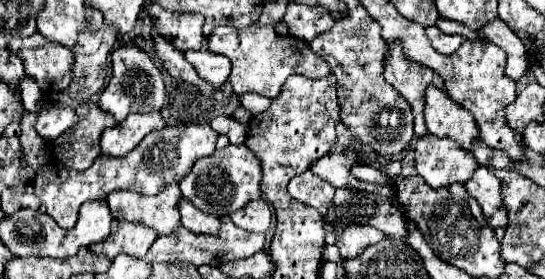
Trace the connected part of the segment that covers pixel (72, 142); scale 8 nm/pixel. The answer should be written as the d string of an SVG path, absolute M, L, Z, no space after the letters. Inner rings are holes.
M95 102L77 108L77 124L53 140L53 154L69 170L87 170L101 154L99 136L105 128L115 126L115 118L99 110Z

